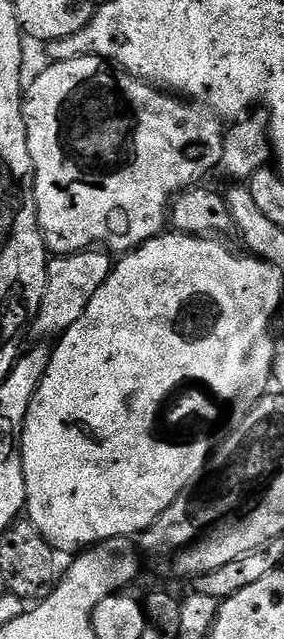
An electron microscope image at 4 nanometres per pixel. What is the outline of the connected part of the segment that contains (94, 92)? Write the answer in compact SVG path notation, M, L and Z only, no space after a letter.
M79 55L47 66L31 85L29 82L22 102L28 151L32 155L34 164L34 209L38 212L38 230L42 233L47 250L54 255L80 253L84 249L95 247L105 247L114 255L125 255L130 250L137 249L145 241L151 241L167 228L168 210L175 195L197 186L201 182L198 180L205 173L210 173L213 169L215 172L219 168L222 159L223 126L218 126L221 125L219 118L209 112L151 85L148 81L131 77L129 73L115 67L104 57Z

